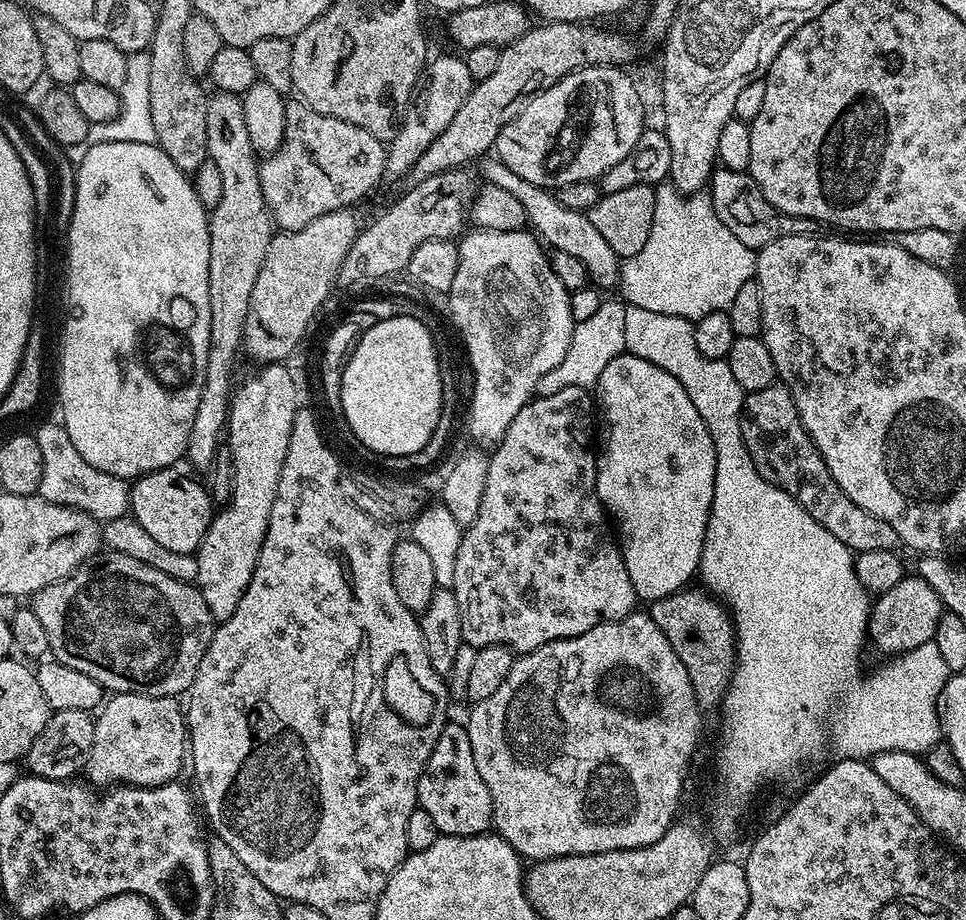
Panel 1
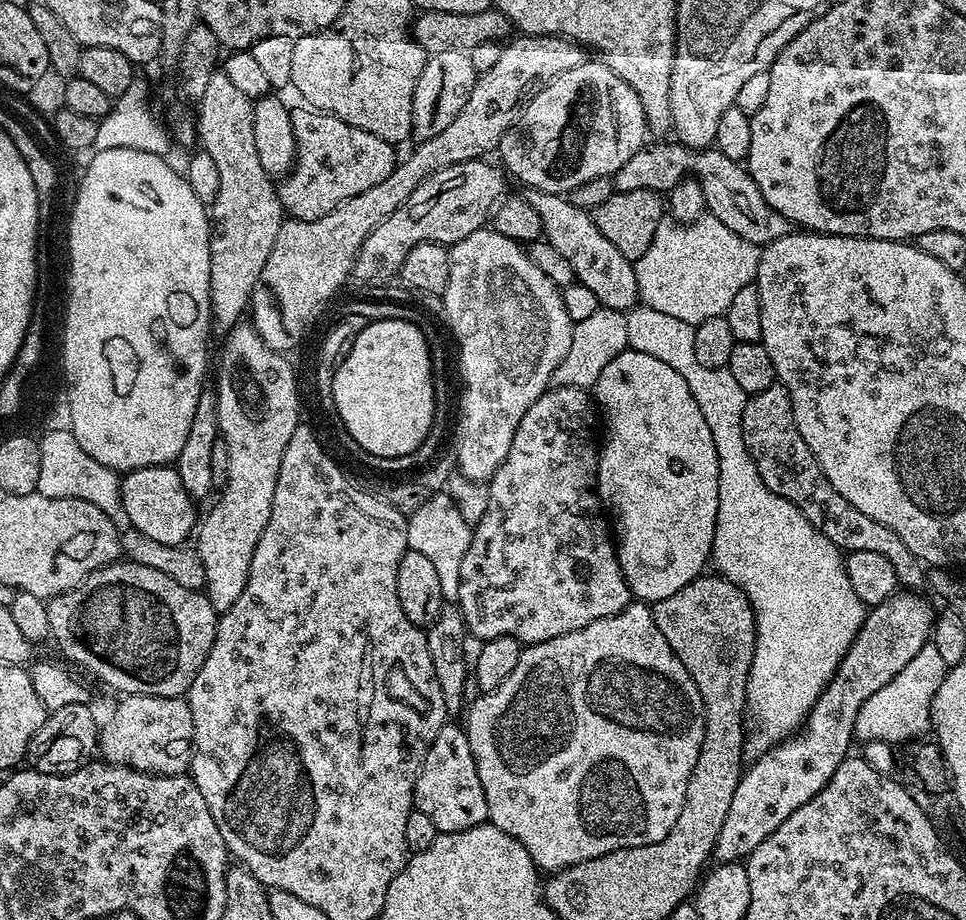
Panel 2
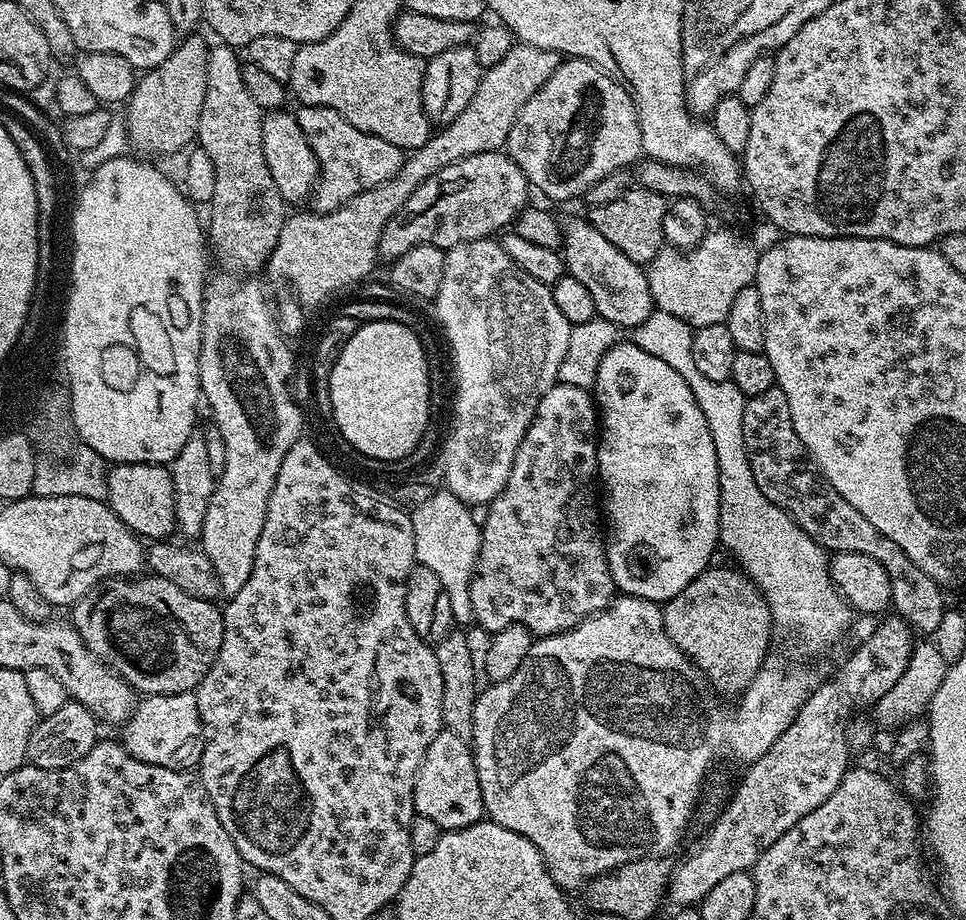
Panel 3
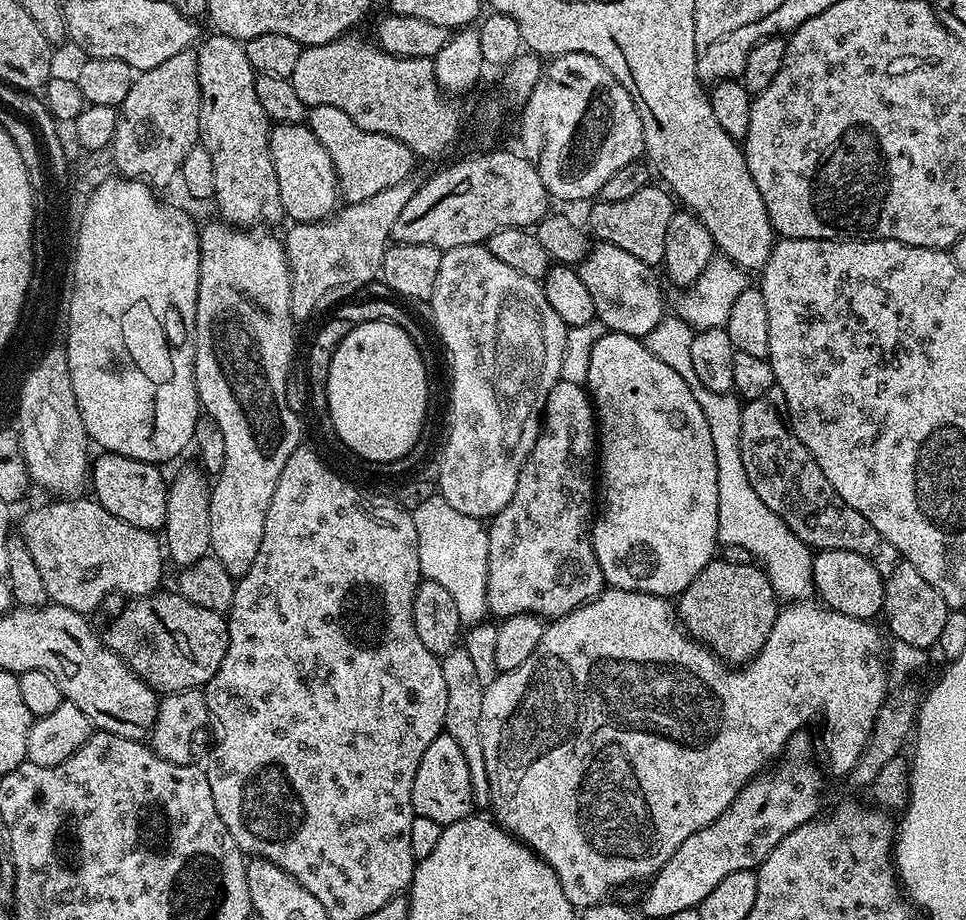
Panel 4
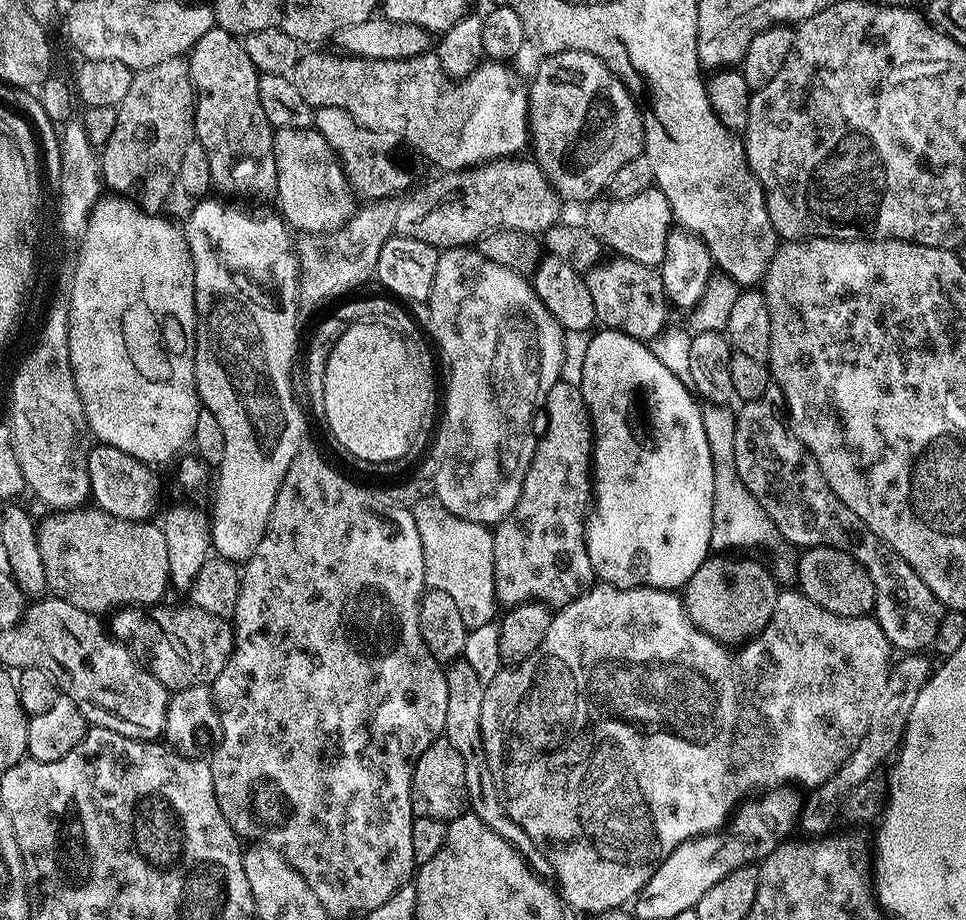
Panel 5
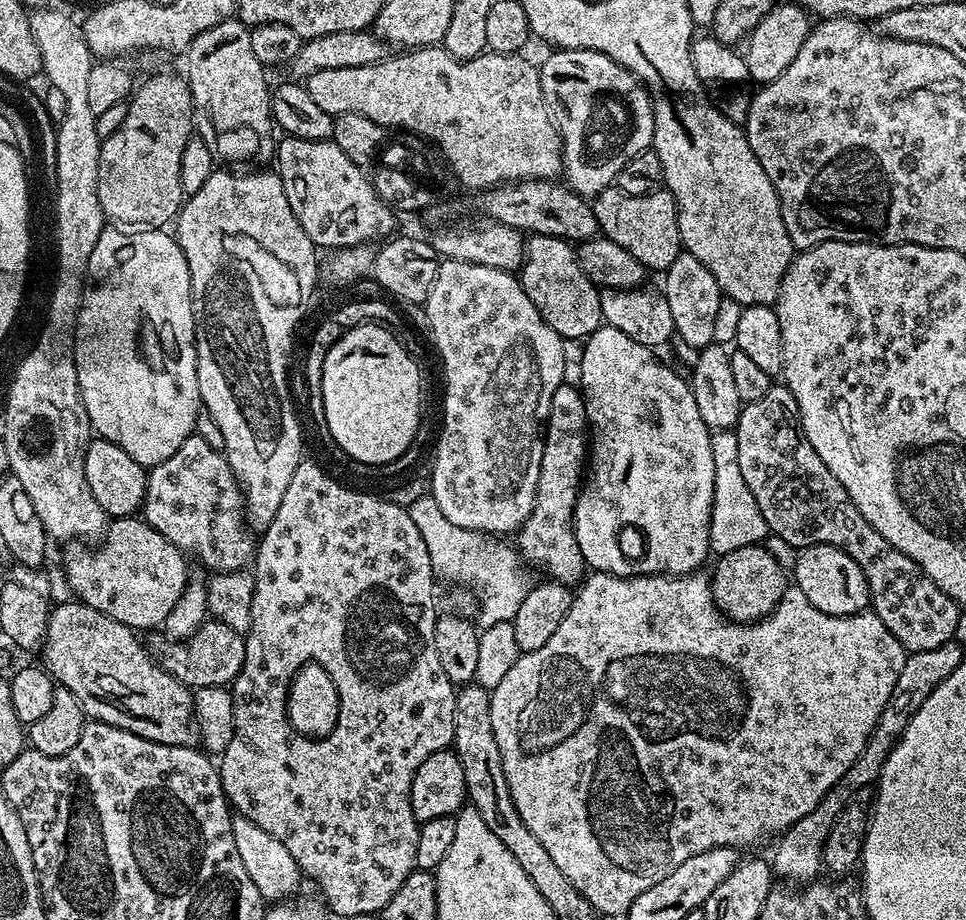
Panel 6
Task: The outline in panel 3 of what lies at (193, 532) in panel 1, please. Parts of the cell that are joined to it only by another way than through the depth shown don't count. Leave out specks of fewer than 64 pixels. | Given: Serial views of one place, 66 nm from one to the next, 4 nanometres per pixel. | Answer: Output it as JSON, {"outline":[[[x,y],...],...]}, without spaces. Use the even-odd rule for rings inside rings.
{"outline":[[[112,464],[108,477],[108,495],[114,514],[131,532],[141,538],[168,538],[176,528],[174,482],[162,464]]]}

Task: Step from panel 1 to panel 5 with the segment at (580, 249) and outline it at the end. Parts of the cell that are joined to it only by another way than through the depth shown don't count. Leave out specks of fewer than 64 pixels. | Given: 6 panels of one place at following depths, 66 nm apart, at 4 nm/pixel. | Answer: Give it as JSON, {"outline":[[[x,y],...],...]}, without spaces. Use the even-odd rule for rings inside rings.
{"outline":[[[610,259],[612,260],[601,262],[586,272],[597,321],[605,329],[624,332],[635,340],[651,342],[669,323],[670,304],[664,295],[664,283],[660,273],[655,268],[642,266],[633,260]]]}

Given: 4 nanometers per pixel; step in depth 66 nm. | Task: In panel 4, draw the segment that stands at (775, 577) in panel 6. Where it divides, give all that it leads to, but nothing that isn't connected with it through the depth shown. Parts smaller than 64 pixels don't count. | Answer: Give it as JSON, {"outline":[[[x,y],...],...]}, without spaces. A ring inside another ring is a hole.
{"outline":[[[713,558],[708,565],[686,586],[686,590],[678,597],[678,620],[683,631],[693,640],[705,645],[713,656],[719,658],[728,666],[743,666],[749,660],[756,659],[756,655],[766,646],[766,642],[772,633],[772,627],[776,621],[778,611],[778,597],[776,591],[768,581],[763,567],[752,564],[739,564],[736,560],[720,560]]]}

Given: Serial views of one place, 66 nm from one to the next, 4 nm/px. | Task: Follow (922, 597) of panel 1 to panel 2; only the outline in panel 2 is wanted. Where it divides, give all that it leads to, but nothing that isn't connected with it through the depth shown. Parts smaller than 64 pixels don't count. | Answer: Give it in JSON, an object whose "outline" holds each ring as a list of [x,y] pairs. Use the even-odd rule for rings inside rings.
{"outline":[[[912,590],[897,591],[895,596],[886,598],[886,602],[871,605],[867,609],[864,624],[858,630],[832,680],[823,688],[820,697],[808,712],[808,719],[803,723],[803,727],[779,744],[773,745],[768,752],[755,757],[751,761],[752,765],[743,769],[734,790],[734,798],[730,798],[726,822],[722,822],[722,830],[716,839],[714,856],[717,861],[743,861],[755,848],[762,846],[762,842],[766,842],[766,838],[770,838],[770,834],[774,834],[774,830],[778,830],[778,826],[782,826],[782,822],[786,822],[786,818],[790,818],[790,814],[794,814],[798,806],[806,806],[806,802],[810,802],[810,798],[814,798],[814,794],[818,794],[818,790],[822,790],[822,786],[826,786],[826,782],[834,778],[834,770],[838,770],[838,766],[850,754],[851,748],[848,747],[854,743],[855,722],[863,703],[895,678],[899,671],[930,643],[933,619],[934,608]]]}

